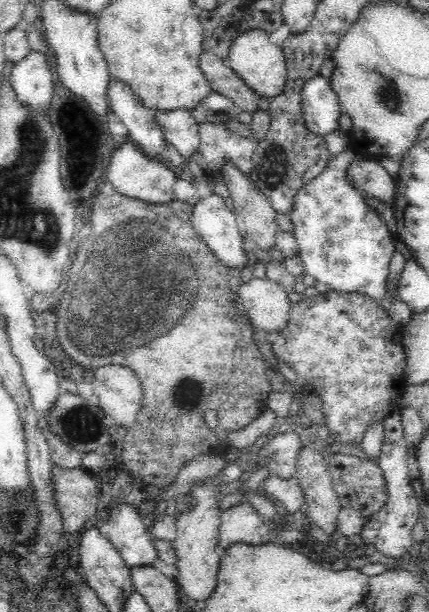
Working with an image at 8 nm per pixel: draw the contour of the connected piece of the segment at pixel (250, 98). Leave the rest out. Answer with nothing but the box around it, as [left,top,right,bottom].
[199,50,261,113]

